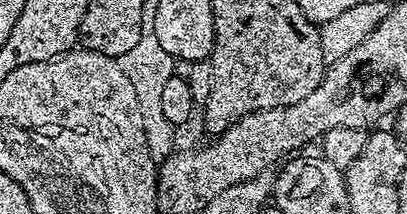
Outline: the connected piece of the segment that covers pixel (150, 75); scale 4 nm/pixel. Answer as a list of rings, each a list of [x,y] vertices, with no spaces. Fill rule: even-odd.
[[[146,22],[141,27],[139,42],[135,42],[135,47],[127,50],[127,54],[116,57],[116,62],[123,70],[123,74],[127,74],[131,87],[135,90],[135,98],[139,98],[139,114],[143,118],[143,134],[147,142],[147,150],[153,161],[163,161],[175,151],[175,143],[173,144],[175,125],[167,122],[167,117],[163,114],[163,90],[167,86],[167,78],[175,74],[173,56],[167,54],[163,46],[159,46],[159,38],[155,38],[152,23]]]

